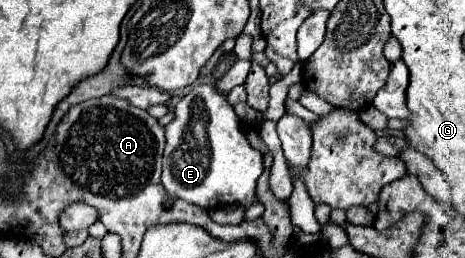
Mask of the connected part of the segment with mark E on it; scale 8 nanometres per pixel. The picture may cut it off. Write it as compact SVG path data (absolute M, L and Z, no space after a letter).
M196 84L188 96L184 96L174 108L174 120L166 126L166 148L162 160L162 184L166 192L174 198L182 198L190 204L202 206L206 210L238 204L248 208L258 202L256 180L264 172L264 156L250 146L246 140L240 120L228 102L226 94L216 90L216 84Z

